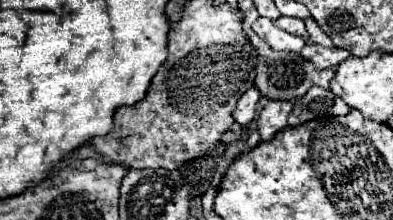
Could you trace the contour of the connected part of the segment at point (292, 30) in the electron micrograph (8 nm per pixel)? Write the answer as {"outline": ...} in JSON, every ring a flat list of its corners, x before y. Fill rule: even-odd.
{"outline":[[280,16,276,22,274,22,280,30,288,32,288,34,294,34,294,36,300,36,304,40,308,40,308,32,306,32,306,26,302,20,298,18,286,18,286,16]]}

